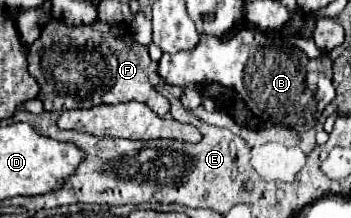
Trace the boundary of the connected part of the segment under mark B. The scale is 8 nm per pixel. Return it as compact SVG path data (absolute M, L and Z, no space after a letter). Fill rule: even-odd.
M241 29L235 35L225 39L201 35L197 47L191 51L179 51L175 55L163 53L163 57L159 59L157 73L165 83L179 85L179 87L185 87L189 83L213 83L213 81L227 85L239 93L239 97L245 101L245 105L251 109L253 115L257 115L263 121L271 121L273 125L295 129L297 133L313 129L323 109L335 97L335 87L331 83L331 77L333 77L331 59L327 55L319 59L309 59L301 49L291 47L285 41L275 41L275 37L257 29Z

